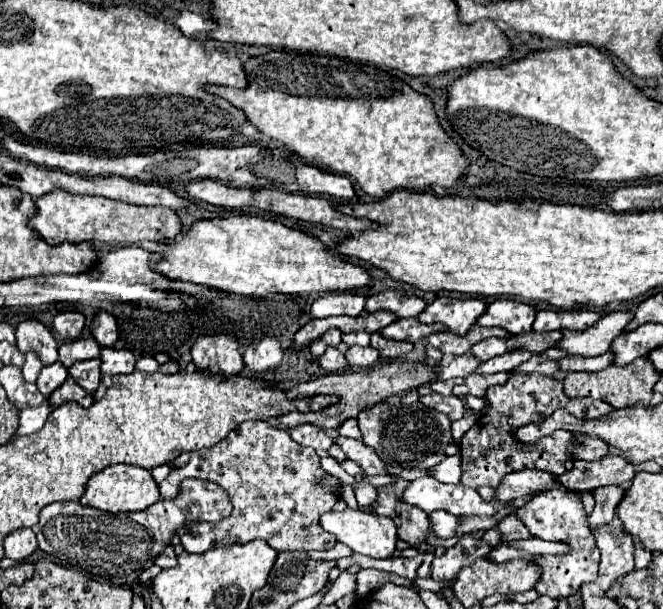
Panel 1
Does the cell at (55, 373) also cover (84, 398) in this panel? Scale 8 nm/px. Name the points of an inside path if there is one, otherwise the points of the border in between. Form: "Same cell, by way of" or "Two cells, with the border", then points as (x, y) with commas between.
Two cells, with the border (48, 399), (52, 395), (52, 392), (54, 392), (54, 390), (57, 390), (60, 386), (62, 386), (62, 384), (66, 381), (66, 378), (69, 377)

